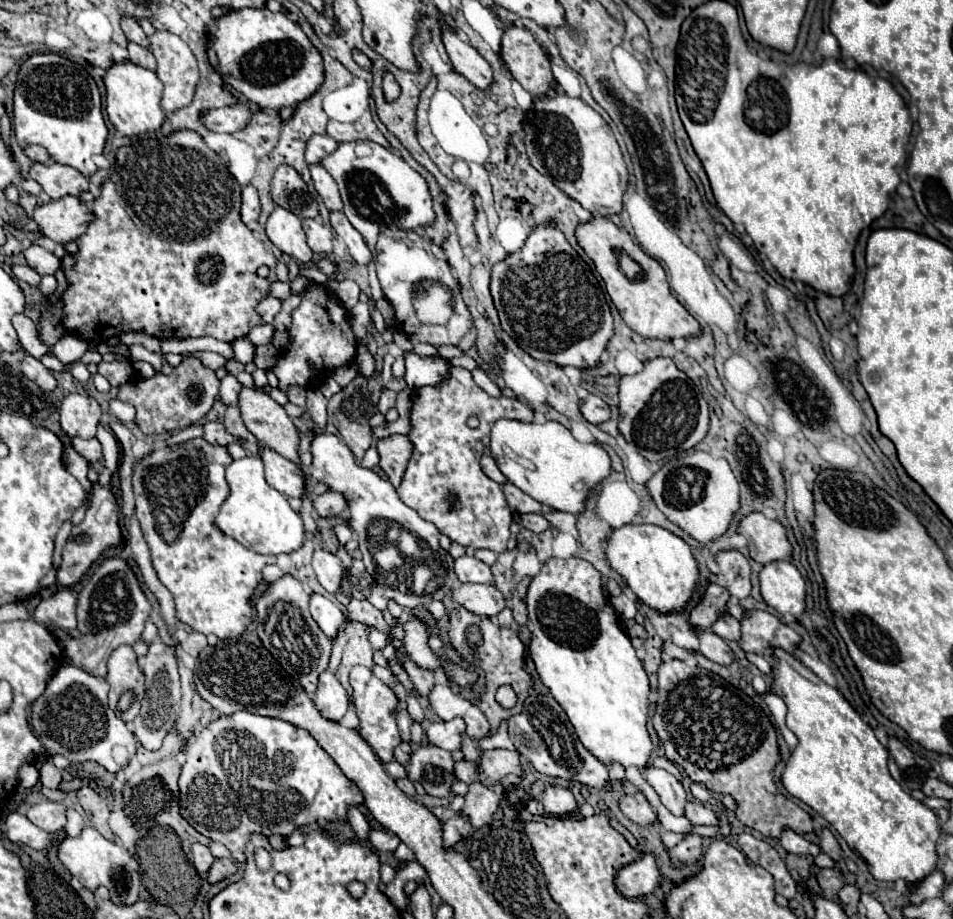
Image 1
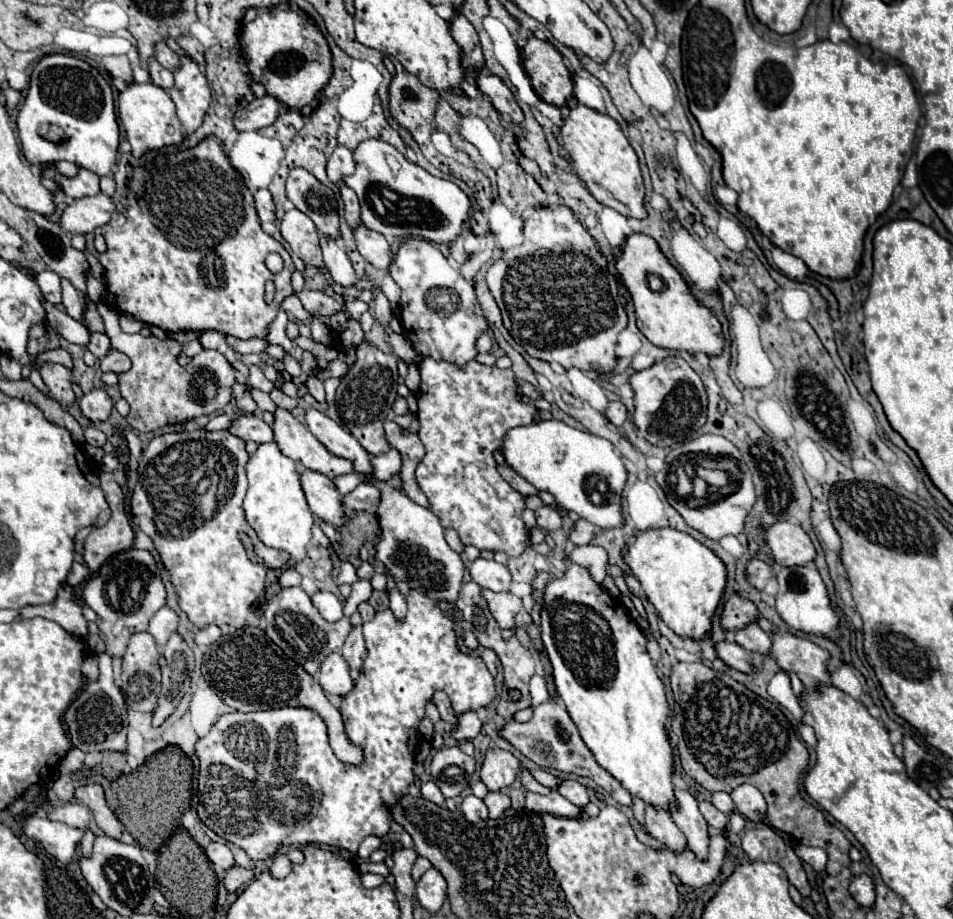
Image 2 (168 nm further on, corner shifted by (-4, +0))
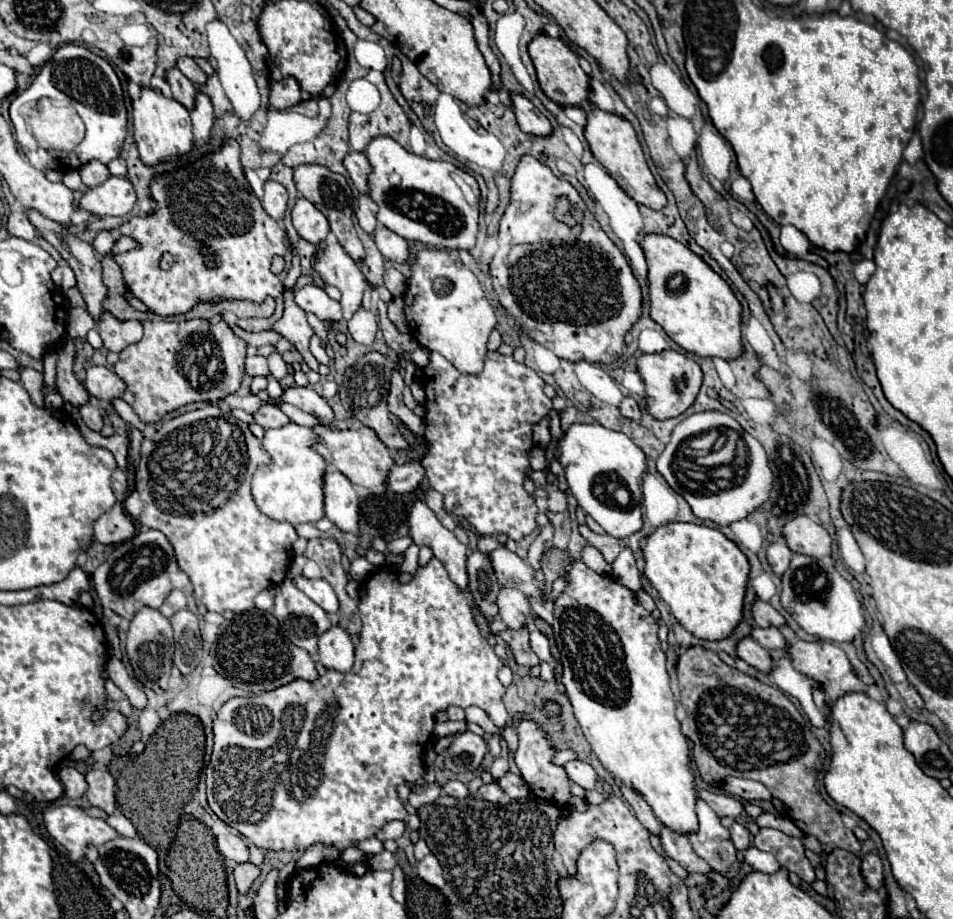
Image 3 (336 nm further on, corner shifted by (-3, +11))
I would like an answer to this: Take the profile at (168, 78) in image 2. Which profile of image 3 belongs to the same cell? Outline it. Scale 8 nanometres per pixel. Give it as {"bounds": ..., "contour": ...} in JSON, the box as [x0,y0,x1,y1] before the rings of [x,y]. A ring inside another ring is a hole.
{"bounds":[166,68,196,110],"contour":[[[172,68],[170,72],[166,72],[166,82],[172,88],[174,100],[180,102],[186,110],[192,110],[194,108],[194,94],[196,94],[194,84],[178,68]]]}

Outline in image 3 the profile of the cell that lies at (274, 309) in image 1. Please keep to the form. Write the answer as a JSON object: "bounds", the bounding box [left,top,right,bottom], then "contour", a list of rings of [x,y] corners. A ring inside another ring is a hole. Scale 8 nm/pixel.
{"bounds":[294,284,342,320],"contour":[[[308,284],[294,294],[296,304],[306,312],[316,314],[320,320],[342,320],[342,306],[338,300],[330,298],[322,288]]]}

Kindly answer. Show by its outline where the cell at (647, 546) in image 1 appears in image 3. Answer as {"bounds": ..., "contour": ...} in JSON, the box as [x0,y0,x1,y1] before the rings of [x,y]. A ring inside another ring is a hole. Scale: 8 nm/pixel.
{"bounds":[644,522,750,640],"contour":[[[672,522],[656,528],[656,532],[646,538],[644,558],[646,558],[644,574],[648,576],[650,584],[658,590],[662,600],[670,606],[676,620],[688,632],[704,640],[722,640],[734,632],[734,628],[740,624],[744,616],[744,596],[750,574],[750,562],[744,556],[744,552],[736,546],[736,542],[728,540],[716,528]]]}

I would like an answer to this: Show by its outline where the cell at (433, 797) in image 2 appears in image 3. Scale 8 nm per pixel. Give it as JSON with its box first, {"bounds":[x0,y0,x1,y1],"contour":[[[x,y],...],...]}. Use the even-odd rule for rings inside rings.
{"bounds":[444,780,468,798],"contour":[[[458,780],[448,782],[448,784],[444,786],[444,792],[446,792],[448,796],[454,796],[454,798],[466,798],[466,796],[468,796],[466,784],[462,784],[462,782],[458,782]]]}

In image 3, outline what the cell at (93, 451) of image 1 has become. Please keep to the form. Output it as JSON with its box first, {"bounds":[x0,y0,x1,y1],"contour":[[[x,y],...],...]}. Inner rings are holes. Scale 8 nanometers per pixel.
{"bounds":[80,404,104,432],"contour":[[[90,404],[82,406],[82,408],[80,408],[80,416],[82,416],[84,424],[86,424],[90,430],[96,430],[96,432],[102,430],[102,426],[104,426],[104,422],[102,422],[102,412],[100,412],[96,406],[90,406]]]}

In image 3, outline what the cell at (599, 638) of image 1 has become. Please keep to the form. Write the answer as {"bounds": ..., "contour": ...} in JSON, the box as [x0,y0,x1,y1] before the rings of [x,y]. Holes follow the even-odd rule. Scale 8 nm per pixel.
{"bounds":[552,560,698,836],"contour":[[[576,560],[568,570],[566,590],[554,602],[552,628],[564,666],[562,682],[566,686],[566,694],[598,760],[616,780],[642,794],[666,828],[690,836],[698,830],[698,792],[690,770],[690,748],[676,718],[676,700],[670,690],[666,656],[660,650],[656,618],[640,606],[630,588],[618,584],[610,576],[596,574],[582,560]]]}

